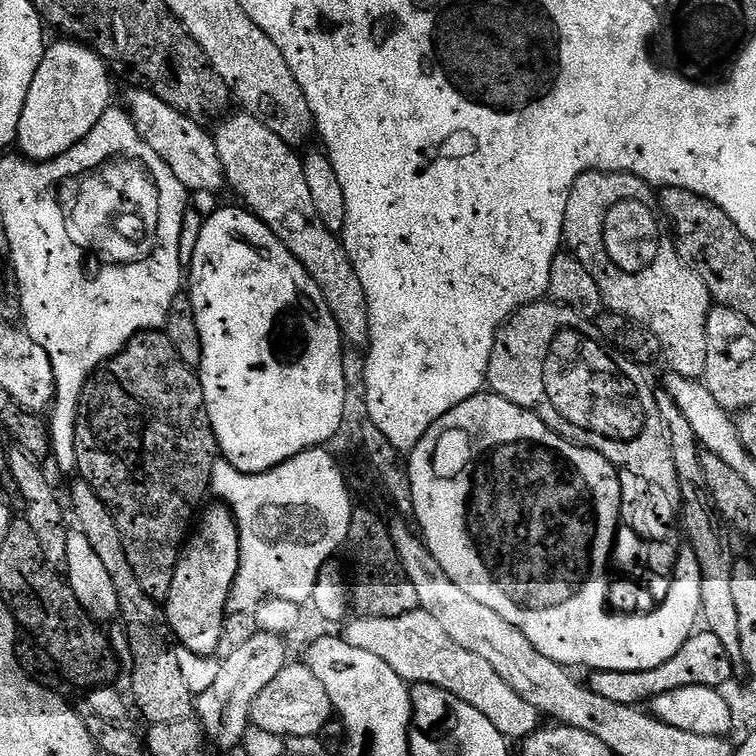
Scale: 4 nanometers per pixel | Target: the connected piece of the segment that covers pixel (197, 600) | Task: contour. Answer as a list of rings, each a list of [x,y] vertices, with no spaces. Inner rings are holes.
[[[216,502],[213,508],[207,508],[203,509],[202,515],[183,549],[166,601],[166,615],[168,623],[172,625],[173,637],[185,649],[200,656],[212,656],[219,653],[218,650],[220,646],[222,647],[228,595],[240,565],[240,527],[236,525],[236,518],[233,516],[231,508],[223,502]]]

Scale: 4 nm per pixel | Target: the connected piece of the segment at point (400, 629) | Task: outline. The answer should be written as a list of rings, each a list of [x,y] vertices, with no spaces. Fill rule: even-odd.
[[[419,610],[401,617],[359,617],[349,619],[344,626],[342,635],[350,646],[358,646],[358,650],[367,650],[382,658],[409,685],[438,685],[470,702],[482,710],[509,741],[523,741],[541,727],[540,709],[514,691],[486,658],[450,638],[446,626],[438,622],[434,614]]]

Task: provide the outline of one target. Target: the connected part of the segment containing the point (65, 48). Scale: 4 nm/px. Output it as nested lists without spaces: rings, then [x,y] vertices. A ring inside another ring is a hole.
[[[72,38],[64,39],[68,40],[60,40],[57,44],[49,43],[45,47],[44,61],[40,64],[40,73],[32,83],[28,106],[24,109],[24,119],[20,121],[20,129],[16,135],[19,151],[25,157],[37,162],[58,158],[62,154],[66,154],[66,150],[70,150],[75,144],[82,142],[82,138],[86,138],[86,134],[90,134],[90,130],[94,130],[94,126],[98,126],[98,122],[114,104],[112,76],[108,73],[107,66],[104,65],[105,57],[87,43],[77,42]]]

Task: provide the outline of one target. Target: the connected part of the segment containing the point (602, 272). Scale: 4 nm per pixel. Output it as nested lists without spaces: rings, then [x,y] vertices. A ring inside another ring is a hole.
[[[583,172],[574,182],[572,193],[568,199],[566,208],[566,222],[564,223],[564,239],[571,255],[580,259],[588,268],[592,269],[592,277],[598,282],[600,294],[604,298],[605,305],[611,311],[620,316],[629,316],[640,324],[644,324],[660,339],[663,359],[668,359],[671,371],[679,376],[685,376],[688,380],[700,380],[706,370],[708,361],[708,314],[714,307],[714,297],[708,291],[708,280],[682,255],[674,235],[674,229],[667,216],[664,215],[657,189],[647,184],[642,178],[632,176],[629,172]]]

